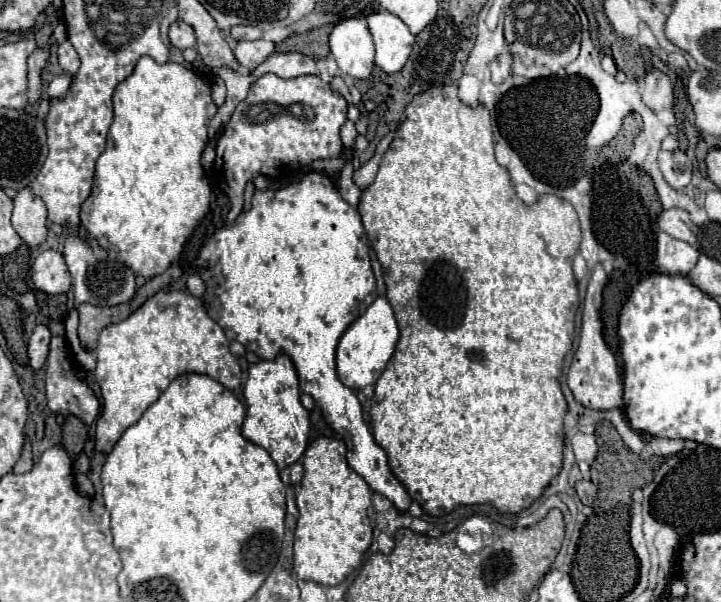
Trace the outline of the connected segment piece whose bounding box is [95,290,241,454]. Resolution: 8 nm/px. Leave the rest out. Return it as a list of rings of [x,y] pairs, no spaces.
[[[159,290],[129,318],[103,328],[95,354],[95,378],[103,396],[103,410],[97,418],[95,450],[103,454],[111,452],[119,434],[135,424],[147,406],[151,406],[179,374],[207,374],[229,390],[241,384],[241,368],[237,358],[229,352],[225,332],[207,316],[203,302],[189,292]]]

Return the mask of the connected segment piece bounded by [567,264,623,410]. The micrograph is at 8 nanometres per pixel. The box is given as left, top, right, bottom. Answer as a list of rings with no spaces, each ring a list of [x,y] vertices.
[[[597,264],[593,268],[593,274],[589,278],[589,286],[587,286],[587,294],[585,294],[585,302],[583,302],[583,324],[581,324],[581,336],[579,336],[579,346],[577,352],[573,356],[569,374],[567,374],[567,384],[575,396],[577,402],[581,402],[583,406],[591,408],[591,410],[607,410],[607,408],[619,408],[623,406],[623,384],[621,378],[617,374],[617,360],[613,356],[613,352],[609,350],[609,346],[603,340],[603,324],[601,324],[601,292],[603,286],[607,282],[607,274],[603,270],[601,264]]]

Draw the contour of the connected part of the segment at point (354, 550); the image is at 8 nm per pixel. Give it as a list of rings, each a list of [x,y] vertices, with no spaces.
[[[317,438],[313,440],[305,454],[303,454],[303,480],[301,488],[297,492],[297,508],[299,518],[295,528],[295,566],[293,570],[301,580],[313,580],[317,584],[335,586],[347,578],[363,560],[365,550],[371,546],[373,540],[373,528],[371,528],[371,516],[373,516],[373,504],[371,504],[371,488],[365,482],[363,476],[353,472],[345,458],[345,444],[341,440],[329,440],[329,438]]]

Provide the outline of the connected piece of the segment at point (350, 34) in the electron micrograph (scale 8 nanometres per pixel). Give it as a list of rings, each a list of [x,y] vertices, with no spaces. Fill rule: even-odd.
[[[347,18],[335,24],[329,34],[329,46],[337,66],[345,74],[353,78],[367,78],[371,74],[375,50],[365,18]]]

